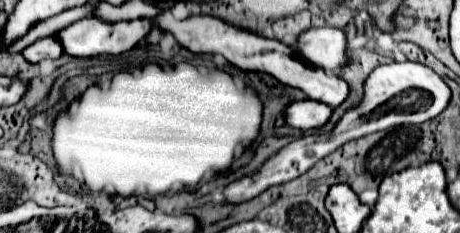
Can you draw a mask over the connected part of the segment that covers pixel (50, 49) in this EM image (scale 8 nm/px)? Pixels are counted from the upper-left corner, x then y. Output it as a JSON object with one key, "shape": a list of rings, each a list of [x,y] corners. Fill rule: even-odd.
{"shape":[[[48,36],[48,38],[42,38],[42,40],[36,40],[30,48],[26,48],[26,60],[30,62],[40,62],[44,58],[60,58],[64,52],[62,52],[62,42],[56,38],[56,36]]]}

